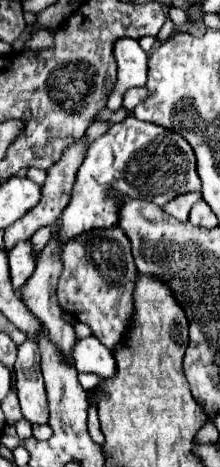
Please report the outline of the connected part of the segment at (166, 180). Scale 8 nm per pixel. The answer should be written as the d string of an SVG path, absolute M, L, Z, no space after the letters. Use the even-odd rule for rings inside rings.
M135 116L113 124L103 136L91 142L87 156L77 172L71 200L53 228L61 242L77 238L79 234L95 228L117 226L119 200L107 198L107 190L111 188L125 196L165 206L169 200L183 192L199 190L195 154L191 152L187 140L167 128L159 128L157 124L135 120Z

